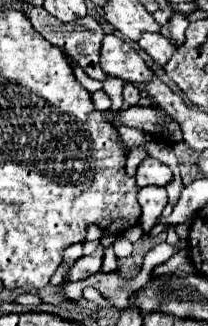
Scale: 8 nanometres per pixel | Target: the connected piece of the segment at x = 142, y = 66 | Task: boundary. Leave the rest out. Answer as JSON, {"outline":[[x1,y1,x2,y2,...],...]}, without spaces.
{"outline":[[107,34,103,40,101,68,105,74,129,80,133,84,149,82,155,76,155,72,147,68,143,58,131,48,131,44,113,34]]}

